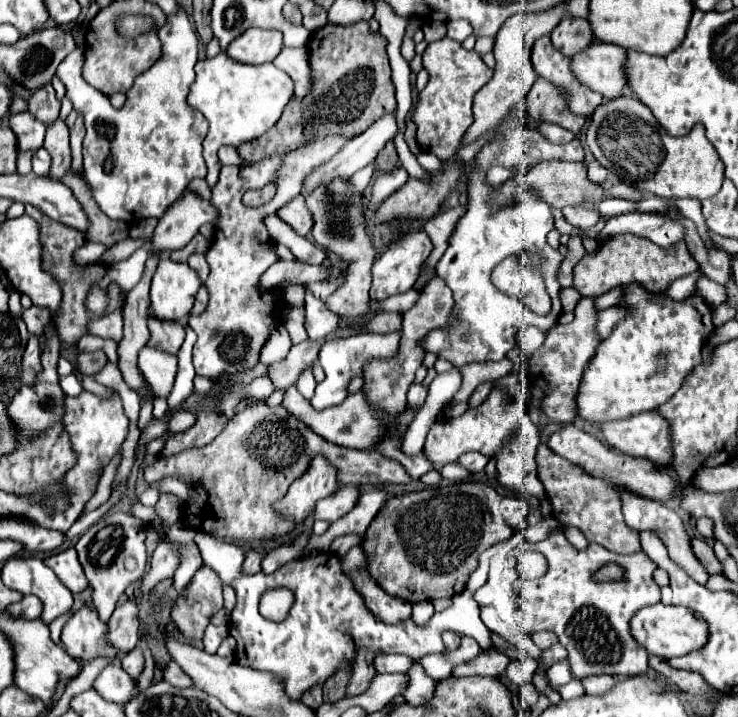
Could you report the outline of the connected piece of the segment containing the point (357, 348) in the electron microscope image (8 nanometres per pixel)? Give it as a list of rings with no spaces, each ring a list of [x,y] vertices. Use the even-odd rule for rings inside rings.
[[[401,331],[397,333],[359,333],[351,335],[345,339],[333,339],[327,341],[321,351],[319,351],[319,365],[325,371],[325,381],[321,381],[315,389],[315,395],[311,399],[311,405],[315,409],[327,409],[333,405],[339,405],[347,397],[347,387],[353,377],[361,377],[365,371],[365,363],[369,359],[389,359],[397,355],[399,351],[399,341],[401,341]]]

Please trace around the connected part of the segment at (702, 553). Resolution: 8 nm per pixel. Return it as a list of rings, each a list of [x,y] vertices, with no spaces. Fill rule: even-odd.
[[[693,537],[691,543],[693,543],[693,555],[697,555],[697,559],[705,565],[707,573],[709,575],[711,573],[721,573],[721,563],[717,561],[711,545],[707,541],[703,541],[703,539],[697,539],[697,537]]]

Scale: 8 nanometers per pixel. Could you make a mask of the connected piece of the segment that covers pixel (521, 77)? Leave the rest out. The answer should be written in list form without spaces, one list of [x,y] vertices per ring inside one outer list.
[[[559,3],[557,7],[551,7],[549,11],[511,15],[501,25],[501,31],[497,33],[495,45],[493,45],[495,75],[487,83],[487,87],[483,87],[475,95],[475,99],[473,99],[473,117],[475,117],[475,123],[469,127],[465,143],[473,143],[487,129],[491,129],[497,123],[501,123],[503,117],[509,113],[509,109],[513,105],[517,105],[517,103],[523,101],[523,97],[527,95],[527,91],[531,89],[531,85],[535,81],[535,71],[533,71],[533,65],[531,65],[531,47],[533,47],[535,39],[539,39],[541,35],[547,35],[561,21],[563,15],[565,15],[565,3]]]

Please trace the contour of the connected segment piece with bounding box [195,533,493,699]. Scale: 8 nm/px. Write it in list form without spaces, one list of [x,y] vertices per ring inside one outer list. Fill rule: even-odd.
[[[197,533],[195,543],[201,551],[203,563],[235,589],[237,605],[229,615],[229,635],[235,637],[235,641],[239,643],[237,651],[245,653],[245,659],[241,659],[239,663],[281,677],[289,699],[301,699],[305,691],[325,683],[341,669],[351,671],[357,651],[361,649],[369,649],[375,655],[405,655],[413,661],[419,661],[429,653],[445,651],[441,643],[443,631],[471,635],[483,649],[491,649],[493,645],[491,631],[479,619],[479,605],[473,599],[471,591],[455,595],[453,605],[441,613],[435,613],[433,619],[425,623],[425,627],[413,623],[411,617],[401,623],[389,625],[367,609],[363,597],[343,575],[341,559],[333,553],[321,553],[313,559],[287,563],[271,575],[241,575],[245,551],[239,545],[213,539],[207,533]],[[269,589],[291,589],[297,597],[297,601],[293,603],[293,611],[279,623],[259,615],[259,599]]]

